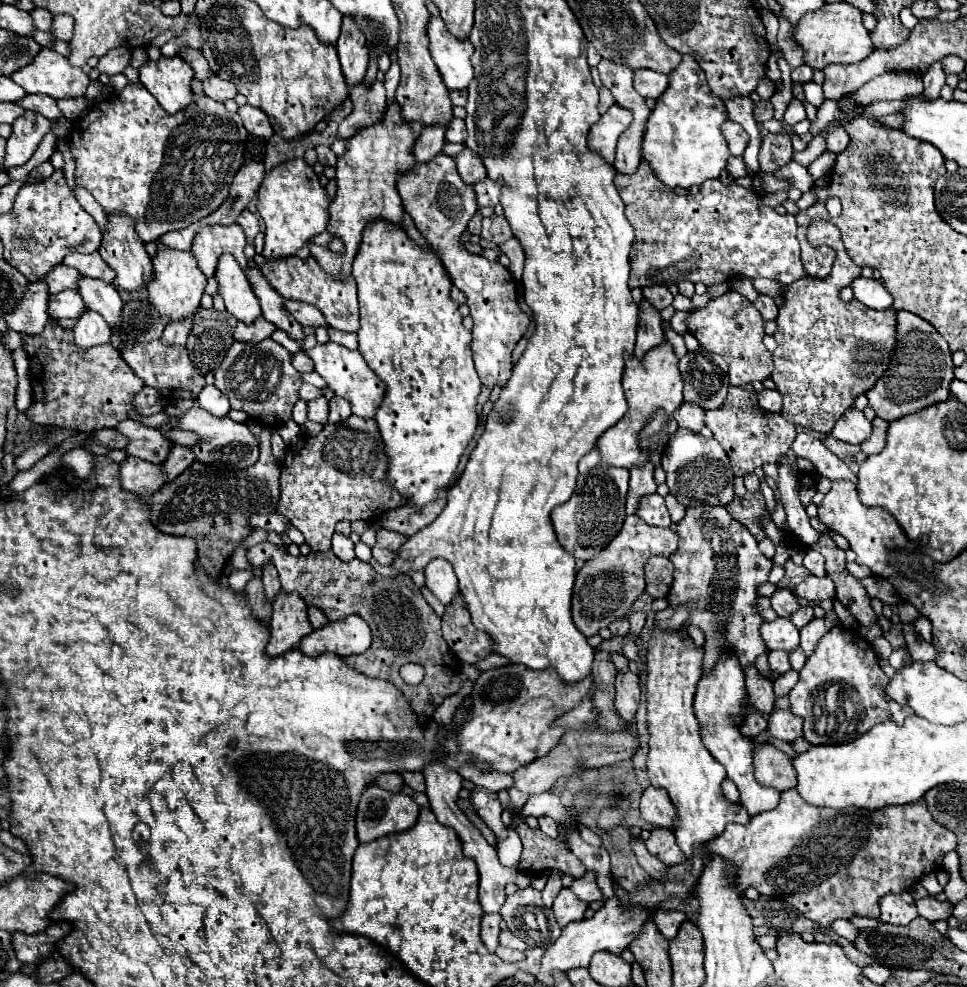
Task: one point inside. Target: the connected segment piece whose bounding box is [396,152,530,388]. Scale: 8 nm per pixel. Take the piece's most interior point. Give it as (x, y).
(441, 205)

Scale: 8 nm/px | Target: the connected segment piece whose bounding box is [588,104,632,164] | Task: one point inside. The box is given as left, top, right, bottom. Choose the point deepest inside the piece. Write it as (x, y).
(603, 136)

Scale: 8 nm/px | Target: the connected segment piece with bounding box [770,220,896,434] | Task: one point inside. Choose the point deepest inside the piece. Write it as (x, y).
(829, 351)

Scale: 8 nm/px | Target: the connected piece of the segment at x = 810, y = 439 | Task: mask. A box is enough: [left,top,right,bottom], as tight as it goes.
[792,432,858,486]

